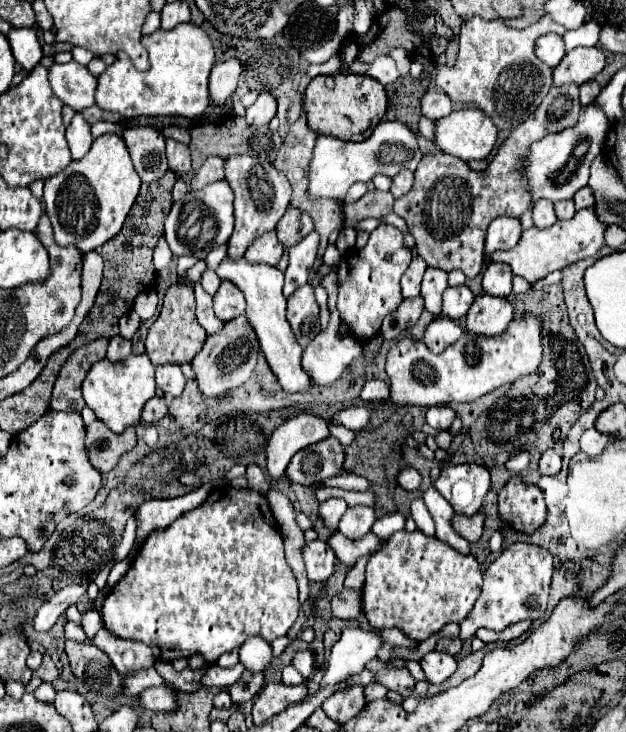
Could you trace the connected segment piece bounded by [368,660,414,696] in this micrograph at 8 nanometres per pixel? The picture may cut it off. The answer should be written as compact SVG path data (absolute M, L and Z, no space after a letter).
M374 660L368 664L368 669L376 674L376 682L386 686L388 690L394 690L402 696L412 694L414 678L406 668L394 668L394 666L388 666L388 661Z

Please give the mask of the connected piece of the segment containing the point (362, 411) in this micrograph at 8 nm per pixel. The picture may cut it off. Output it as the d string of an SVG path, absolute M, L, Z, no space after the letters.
M362 406L360 408L346 408L346 410L338 412L332 422L344 424L350 430L360 430L364 424L370 422L372 414L374 414L374 410L368 410L368 408L362 408Z

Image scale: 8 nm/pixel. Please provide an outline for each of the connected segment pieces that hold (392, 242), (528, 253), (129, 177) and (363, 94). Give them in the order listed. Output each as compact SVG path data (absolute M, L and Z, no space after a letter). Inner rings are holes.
M380 224L376 230L370 232L368 244L362 250L354 250L346 256L342 256L340 266L338 266L338 312L342 322L350 328L350 334L354 338L372 338L378 334L382 318L398 308L402 302L402 292L400 292L400 278L406 272L408 264L412 260L410 250L402 246L402 232L396 226L390 224Z
M586 208L586 210L578 210L570 220L558 220L552 228L524 230L520 242L512 250L492 252L490 258L494 262L506 262L516 276L522 276L526 282L534 284L546 278L554 270L562 270L572 262L594 256L604 246L604 230L606 224L602 224L596 218L594 208Z
M104 134L104 136L96 138L84 160L70 162L68 168L64 168L64 172L52 176L52 180L46 180L46 184L44 184L44 196L42 196L44 210L50 216L50 222L54 226L56 242L60 246L76 244L84 254L94 250L96 246L104 244L106 240L116 236L116 232L120 232L136 196L138 196L138 190L140 190L140 176L136 174L136 170L132 166L124 140L116 134Z
M336 74L336 76L316 76L308 88L306 88L306 116L308 126L316 134L328 134L336 136L340 140L364 140L368 138L376 124L382 120L388 108L388 98L384 92L384 86L380 86L376 80L360 74ZM330 82L334 86L330 88Z

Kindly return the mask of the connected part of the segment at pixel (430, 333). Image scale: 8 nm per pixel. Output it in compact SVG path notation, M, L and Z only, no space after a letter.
M438 316L438 318L428 326L428 330L426 330L426 334L424 334L424 342L426 342L426 346L428 346L432 352L440 354L446 346L450 346L452 342L456 342L460 336L462 336L462 326L460 326L458 322L448 320L448 318L444 318L444 316Z

